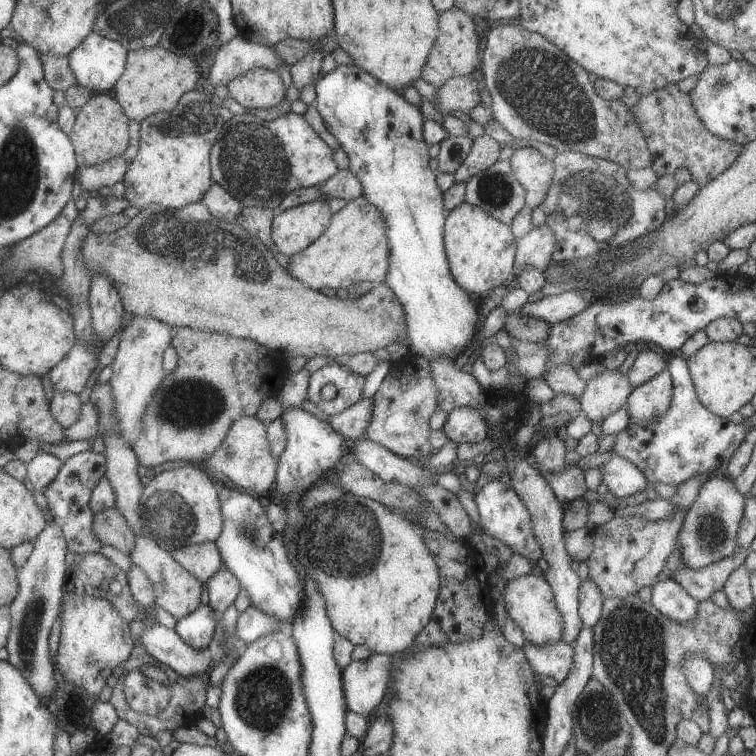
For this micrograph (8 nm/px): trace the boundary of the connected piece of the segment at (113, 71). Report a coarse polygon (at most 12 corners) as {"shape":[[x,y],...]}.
{"shape":[[92,31],[67,57],[80,86],[111,94],[121,42]]}

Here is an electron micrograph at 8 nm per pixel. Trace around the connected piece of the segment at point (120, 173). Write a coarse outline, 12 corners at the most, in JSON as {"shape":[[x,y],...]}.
{"shape":[[122,156],[93,166],[78,165],[75,182],[95,193],[122,181]]}

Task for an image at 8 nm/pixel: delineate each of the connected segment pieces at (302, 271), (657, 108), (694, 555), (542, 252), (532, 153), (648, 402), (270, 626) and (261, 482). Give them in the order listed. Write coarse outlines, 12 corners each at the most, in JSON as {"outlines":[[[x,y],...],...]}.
{"outlines":[[[362,196],[290,257],[304,286],[385,282],[384,216]],[[678,83],[629,110],[659,178],[702,188],[744,148],[711,134]],[[706,478],[676,549],[702,569],[732,556],[744,495]],[[546,223],[518,239],[514,278],[527,267],[544,273],[555,237]],[[529,147],[509,162],[524,188],[525,206],[541,206],[555,172],[553,160]],[[668,369],[634,387],[627,401],[630,423],[657,421],[670,407]],[[252,604],[238,618],[243,644],[286,628]],[[241,417],[205,463],[232,486],[267,492],[277,459],[267,427]]]}

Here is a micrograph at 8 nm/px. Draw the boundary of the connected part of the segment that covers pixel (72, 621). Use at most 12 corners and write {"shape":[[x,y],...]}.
{"shape":[[64,592],[55,670],[98,696],[131,656],[104,598]]}

